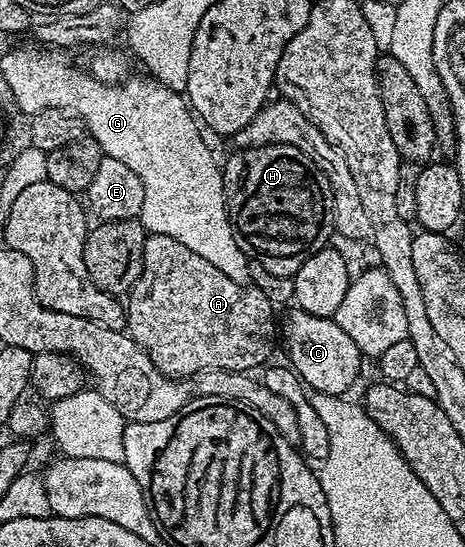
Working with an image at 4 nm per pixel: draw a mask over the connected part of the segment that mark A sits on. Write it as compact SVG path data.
M150 234L144 244L142 271L124 302L125 329L134 343L150 357L152 364L170 378L187 378L205 370L254 372L271 361L274 338L276 342L276 307L262 290L246 289L250 288L224 276L224 272L208 264L204 256L196 256L192 248L184 248L180 240L172 240L172 236L163 234Z

